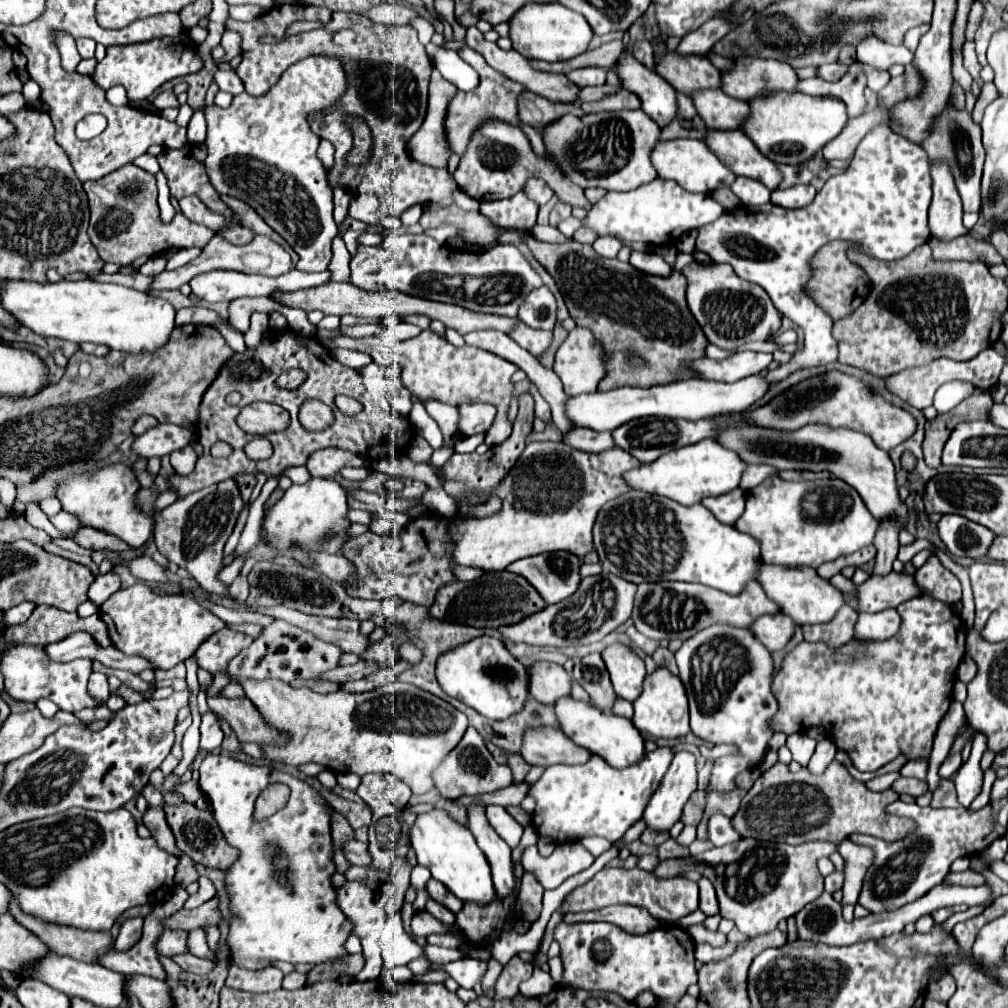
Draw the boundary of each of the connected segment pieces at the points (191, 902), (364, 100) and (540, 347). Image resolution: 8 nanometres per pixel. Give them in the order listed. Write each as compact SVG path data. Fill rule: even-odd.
M199 877L199 891L195 895L189 895L189 899L185 901L185 909L195 909L213 897L215 897L213 883L207 877Z
M275 5L271 11L263 13L259 19L251 21L251 23L243 23L243 21L233 21L227 19L225 21L225 29L229 31L237 31L241 35L241 55L243 61L237 67L237 75L243 79L245 83L245 91L249 95L265 95L279 79L281 73L293 65L295 61L301 61L309 55L325 55L325 57L337 57L343 63L343 69L347 71L347 91L343 93L341 101L337 101L337 105L333 105L333 109L325 109L321 113L313 113L309 115L309 125L311 131L333 143L335 147L335 167L329 175L331 187L345 187L351 193L375 193L381 201L387 213L401 217L403 211L407 211L413 205L427 205L427 203L435 203L437 207L449 207L453 205L453 193L457 189L455 181L449 181L449 171L447 169L435 169L435 167L423 167L421 163L415 163L409 155L407 155L407 143L411 139L411 135L421 127L423 119L425 119L425 111L427 111L427 89L429 89L429 77L431 77L431 69L433 63L425 53L425 47L419 43L417 39L417 31L409 25L381 25L381 23L373 23L363 15L357 13L341 13L341 11L331 11L325 7L303 7L303 5ZM295 21L321 21L325 23L323 29L315 29L315 31L307 31L295 37L289 37L285 43L279 45L263 45L259 43L261 35L273 35L273 37L283 37L287 27ZM343 113L351 113L351 115L359 115L365 117L371 135L373 135L373 149L371 149L371 157L365 165L355 167L347 163L347 155L353 149L353 135L347 129L345 121L343 121Z
M517 321L517 325L507 333L513 341L517 341L517 345L521 345L523 349L527 349L529 353L533 353L535 357L539 357L551 343L551 331L537 331L537 329L529 329L525 323Z

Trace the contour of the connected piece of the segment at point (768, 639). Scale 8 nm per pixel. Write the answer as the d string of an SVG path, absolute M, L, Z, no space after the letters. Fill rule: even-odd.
M775 613L775 615L765 615L765 617L757 617L757 621L753 621L753 625L747 627L769 651L779 651L785 647L785 643L791 639L793 631L795 631L795 623L783 615L783 613Z

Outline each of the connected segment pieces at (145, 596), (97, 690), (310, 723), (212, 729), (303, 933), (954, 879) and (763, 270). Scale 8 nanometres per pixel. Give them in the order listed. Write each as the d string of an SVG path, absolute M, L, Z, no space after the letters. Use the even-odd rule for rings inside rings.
M137 583L133 587L113 593L101 607L101 619L105 621L109 637L119 651L123 651L127 655L145 657L161 669L171 669L179 661L189 659L199 649L201 643L205 643L213 633L217 633L217 629L225 629L225 623L219 617L215 617L209 609L201 607L197 601L187 599L183 595L157 595L145 583Z
M91 673L91 677L89 677L89 693L99 701L105 701L109 697L109 685L107 685L105 673Z
M243 681L241 683L245 697L257 707L261 713L263 721L269 723L275 731L287 735L285 745L261 745L265 761L271 763L283 763L283 765L303 765L303 763L321 763L327 769L335 773L343 771L353 771L360 777L366 774L387 774L399 777L405 781L413 795L423 795L431 791L433 785L433 769L441 765L441 761L457 747L461 737L465 735L467 729L467 717L457 711L453 705L447 701L417 689L415 685L409 683L389 683L385 687L379 687L369 693L345 693L345 691L335 691L329 695L321 695L311 691L309 687L291 687L285 681Z
M207 711L201 721L201 749L211 753L213 749L217 749L221 745L221 741L223 741L223 731L219 727L217 715Z
M205 755L199 785L211 801L213 817L225 841L239 851L237 861L225 873L229 895L229 957L247 971L259 971L273 961L325 963L345 957L343 943L353 925L341 913L333 887L333 841L331 807L305 781L273 769L251 765L227 755ZM271 783L285 783L291 789L289 801L275 815L255 821L255 799Z
M967 869L967 871L961 871L961 873L955 873L955 871L951 871L947 877L945 877L945 883L947 885L985 885L985 879L977 873L977 871L971 871L971 869Z
M887 123L873 127L873 131L877 131L877 133L867 133L863 137L849 167L841 175L831 177L823 185L823 189L817 193L817 197L811 205L807 205L803 209L783 209L783 207L777 207L771 203L753 207L753 209L741 205L733 211L723 213L715 223L703 225L699 229L699 239L697 239L699 251L705 251L707 255L711 255L711 259L715 263L729 263L741 279L761 285L769 293L769 297L775 303L775 307L779 309L779 313L787 315L791 321L795 321L803 329L805 349L801 353L793 355L787 365L779 365L779 367L771 369L767 373L767 377L771 377L771 381L781 381L799 369L827 365L833 359L837 359L837 343L831 335L833 319L821 307L817 307L813 303L813 299L809 299L803 293L803 285L811 277L809 259L815 255L815 251L819 247L823 247L825 243L835 241L835 239L847 239L847 241L853 241L859 251L863 251L871 257L877 257L883 261L895 261L895 259L909 255L917 245L923 245L931 235L929 227L927 227L927 209L931 203L931 177L929 177L925 149L921 149L917 143L911 143L909 139L893 133ZM729 243L735 243L735 249L739 247L739 251L731 251Z

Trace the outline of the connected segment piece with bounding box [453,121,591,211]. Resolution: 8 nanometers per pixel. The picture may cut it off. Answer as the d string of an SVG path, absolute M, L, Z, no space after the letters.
M485 121L485 125L481 125L481 129L473 133L453 177L457 185L461 187L461 191L465 191L469 197L479 199L479 201L495 201L495 199L513 197L515 193L523 189L529 177L539 177L567 205L581 207L585 211L591 209L591 203L585 199L583 189L573 185L569 179L565 179L559 167L551 163L545 155L539 159L533 153L527 135L517 125L505 125L505 121Z

